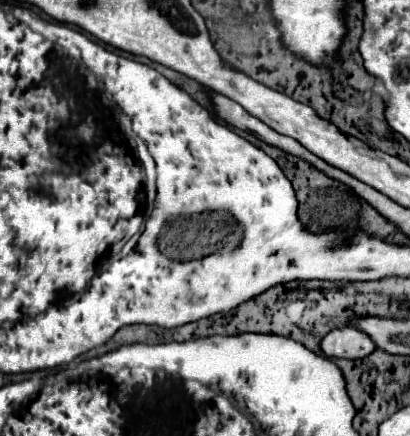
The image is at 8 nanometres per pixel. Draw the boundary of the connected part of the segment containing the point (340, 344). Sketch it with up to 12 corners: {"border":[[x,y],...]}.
{"border":[[352,326],[330,330],[320,350],[356,360],[376,346]]}

